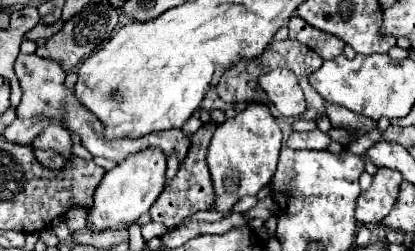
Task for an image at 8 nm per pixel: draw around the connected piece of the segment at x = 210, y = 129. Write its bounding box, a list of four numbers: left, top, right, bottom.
[150,121,216,227]

